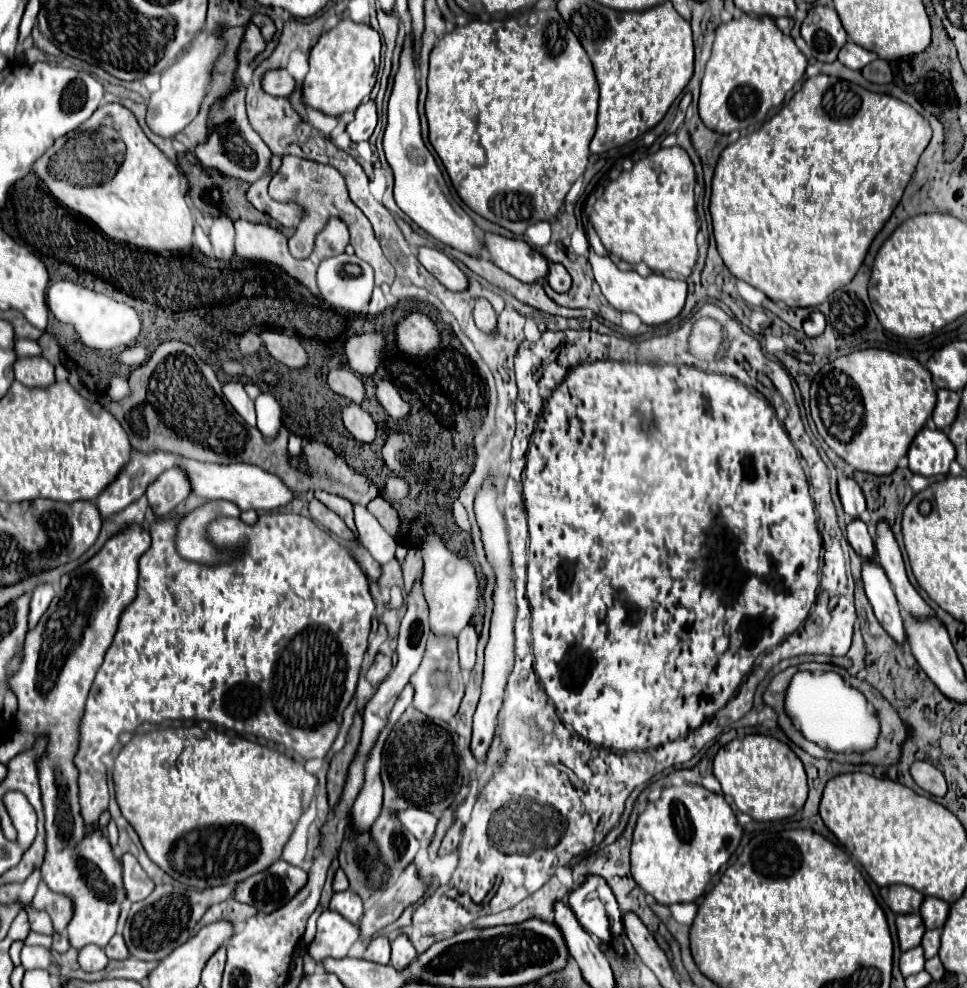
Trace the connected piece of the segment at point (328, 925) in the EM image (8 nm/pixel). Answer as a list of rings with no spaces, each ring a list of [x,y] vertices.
[[[324,911],[318,917],[318,931],[310,945],[310,955],[320,963],[324,957],[344,959],[348,949],[360,939],[360,927],[346,921],[334,911]]]

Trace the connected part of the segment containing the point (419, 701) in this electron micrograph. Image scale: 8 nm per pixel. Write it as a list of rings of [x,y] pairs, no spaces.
[[[430,633],[424,659],[418,667],[418,671],[410,677],[410,683],[414,687],[414,701],[412,705],[422,711],[428,717],[436,717],[442,721],[450,721],[464,697],[464,673],[458,665],[458,651],[456,651],[456,639],[452,635],[434,635]]]

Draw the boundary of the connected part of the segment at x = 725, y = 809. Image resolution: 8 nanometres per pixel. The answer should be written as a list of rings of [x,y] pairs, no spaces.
[[[700,785],[668,787],[638,817],[632,843],[632,877],[662,905],[690,903],[702,897],[710,879],[738,849],[742,827],[722,795]]]

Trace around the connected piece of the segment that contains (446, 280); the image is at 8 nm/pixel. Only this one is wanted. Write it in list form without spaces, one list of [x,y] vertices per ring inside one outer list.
[[[422,247],[418,251],[418,261],[426,267],[426,271],[430,271],[450,291],[466,291],[468,289],[468,277],[442,251],[430,249],[430,247]]]

